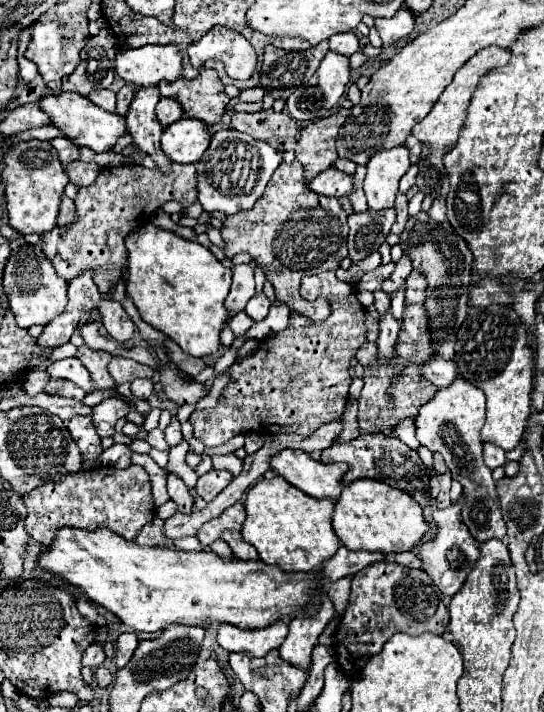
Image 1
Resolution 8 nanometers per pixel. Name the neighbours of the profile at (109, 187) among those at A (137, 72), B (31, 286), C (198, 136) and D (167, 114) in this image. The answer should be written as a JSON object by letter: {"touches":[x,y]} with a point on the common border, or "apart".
{"A":"apart","B":{"touches":[53,265]},"C":{"touches":[181,163]},"D":"apart"}

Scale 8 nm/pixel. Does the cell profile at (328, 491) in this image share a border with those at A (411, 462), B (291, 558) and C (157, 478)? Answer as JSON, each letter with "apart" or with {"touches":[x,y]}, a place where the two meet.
{"A":{"touches":[339,462]},"B":{"touches":[301,489]},"C":"apart"}

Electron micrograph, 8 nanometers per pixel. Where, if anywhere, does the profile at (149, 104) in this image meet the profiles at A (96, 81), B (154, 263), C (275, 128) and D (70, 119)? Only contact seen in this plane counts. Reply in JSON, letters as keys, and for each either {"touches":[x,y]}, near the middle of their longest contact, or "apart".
{"A":"apart","B":"apart","C":"apart","D":{"touches":[125,123]}}

